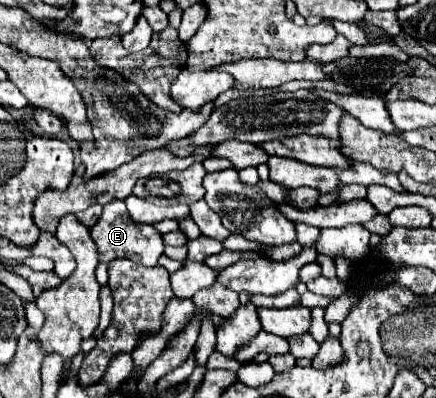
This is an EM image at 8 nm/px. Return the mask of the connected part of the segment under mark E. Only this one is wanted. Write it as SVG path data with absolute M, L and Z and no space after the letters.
M113 200L103 206L103 214L91 228L91 238L97 244L101 262L109 262L113 258L129 258L143 266L157 266L159 256L163 254L163 240L161 234L151 224L139 224L129 218L123 200Z

